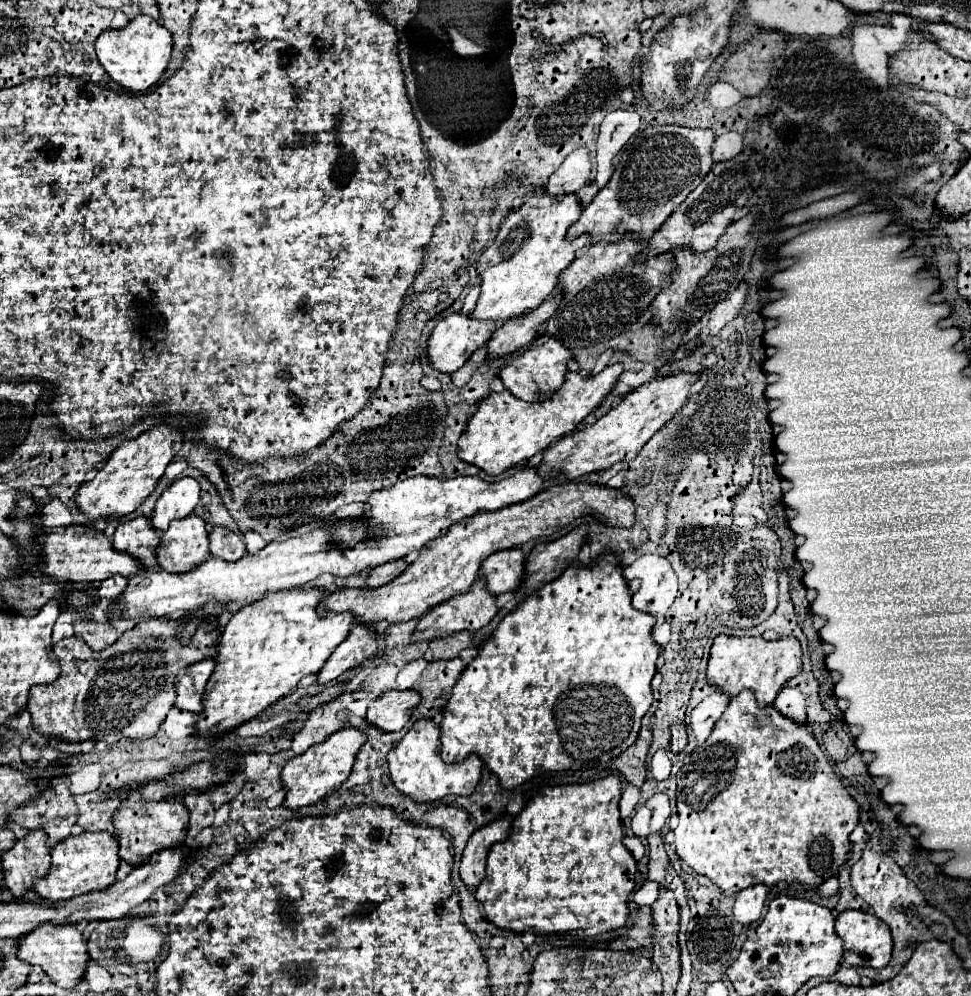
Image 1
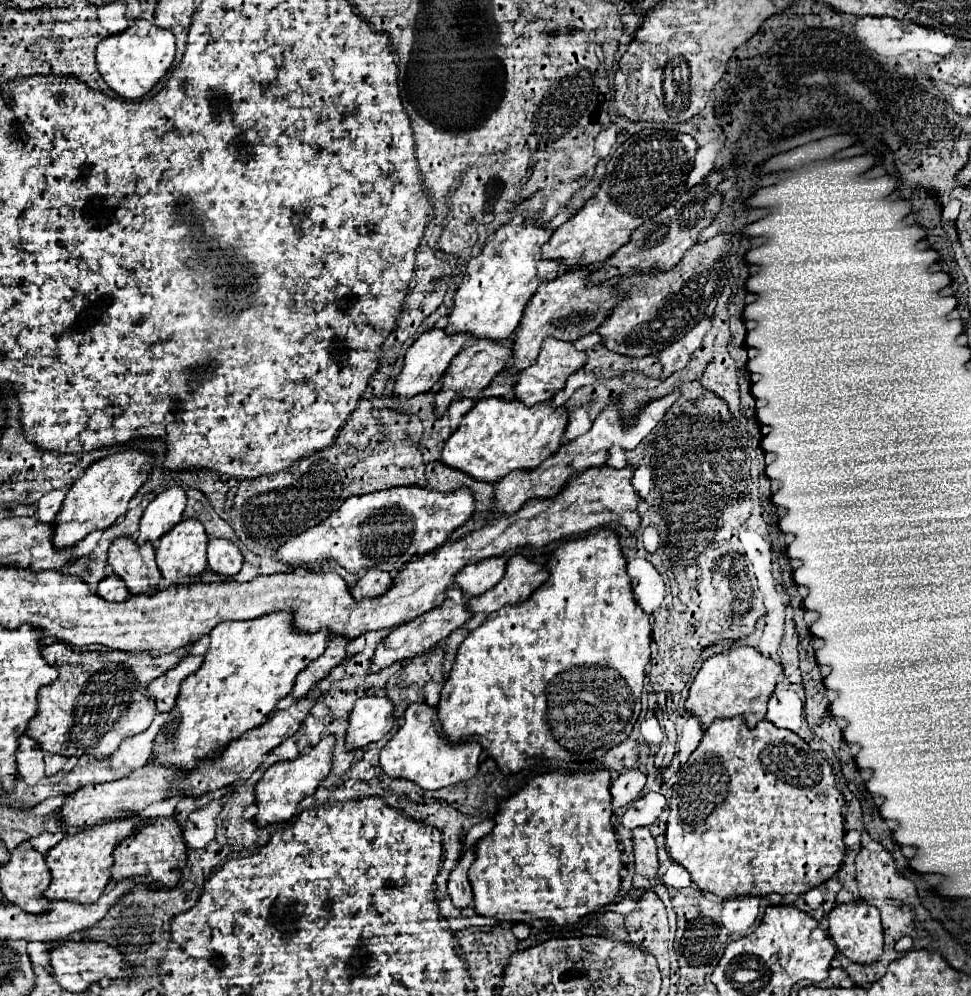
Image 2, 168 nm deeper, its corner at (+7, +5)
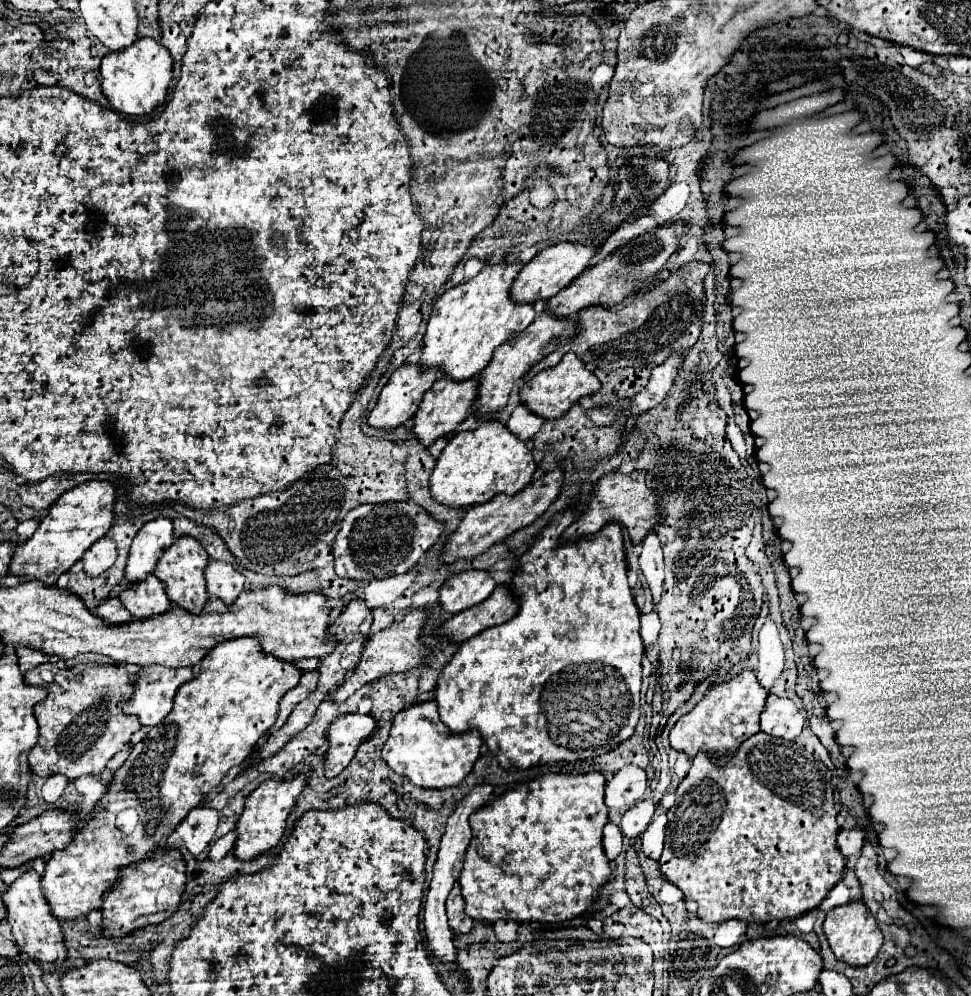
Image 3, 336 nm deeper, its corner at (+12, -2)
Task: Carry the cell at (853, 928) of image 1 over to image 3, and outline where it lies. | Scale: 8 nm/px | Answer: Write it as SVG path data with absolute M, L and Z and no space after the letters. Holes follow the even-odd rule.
M855 899L855 901L849 901L845 905L839 905L839 907L831 909L825 917L823 931L827 935L827 941L829 941L835 957L839 961L845 961L847 965L867 965L867 963L871 963L877 957L877 953L883 945L883 933L881 933L877 921L873 919L871 911L865 907L865 903L861 899Z

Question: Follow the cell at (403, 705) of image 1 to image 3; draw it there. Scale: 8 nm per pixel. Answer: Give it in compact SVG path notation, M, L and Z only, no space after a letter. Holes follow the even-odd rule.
M341 715L327 729L327 753L325 753L325 777L337 777L353 759L357 747L373 735L377 721L371 715Z

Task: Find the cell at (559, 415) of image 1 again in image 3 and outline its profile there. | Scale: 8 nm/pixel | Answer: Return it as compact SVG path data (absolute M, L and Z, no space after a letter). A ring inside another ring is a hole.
M485 421L475 431L457 433L447 441L429 479L431 497L447 507L467 509L471 505L487 503L499 493L515 495L531 483L537 465L533 461L527 441L517 439L497 421Z

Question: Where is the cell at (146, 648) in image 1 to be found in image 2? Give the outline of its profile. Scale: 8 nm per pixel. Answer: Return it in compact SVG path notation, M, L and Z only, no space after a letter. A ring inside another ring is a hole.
M50 644L42 648L48 664L58 668L58 678L38 690L38 712L30 720L26 734L40 744L42 750L62 756L92 754L106 758L128 736L144 732L156 714L154 698L146 696L152 680L166 674L182 658L188 656L194 644L174 650L172 654L152 656L150 652L78 652L66 644Z

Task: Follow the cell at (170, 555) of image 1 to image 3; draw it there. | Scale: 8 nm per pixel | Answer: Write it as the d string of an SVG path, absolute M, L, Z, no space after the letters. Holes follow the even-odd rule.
M179 537L167 551L165 555L159 559L157 567L155 567L155 577L161 579L167 585L167 597L171 599L171 603L183 607L185 611L199 615L209 599L207 595L207 587L205 587L205 567L209 563L209 555L207 551L201 547L201 543L193 537Z

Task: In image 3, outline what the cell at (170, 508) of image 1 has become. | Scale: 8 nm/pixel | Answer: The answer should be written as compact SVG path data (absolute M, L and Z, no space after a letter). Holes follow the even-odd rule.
M159 517L141 527L135 535L131 553L125 567L125 579L129 585L141 583L147 575L153 573L157 559L165 553L165 547L171 547L175 541L173 521Z

